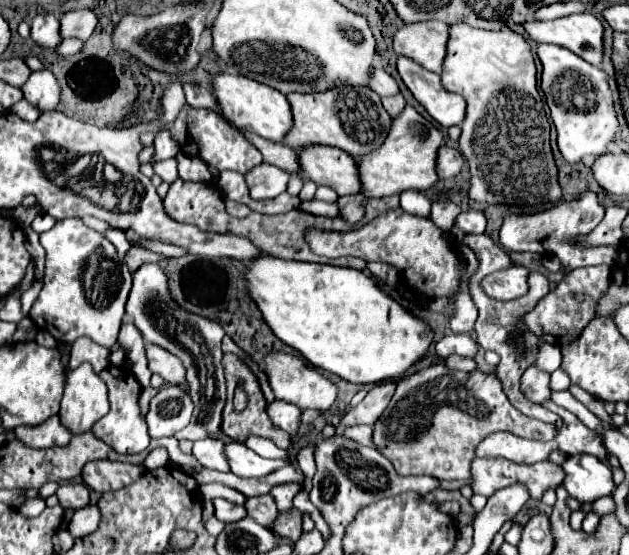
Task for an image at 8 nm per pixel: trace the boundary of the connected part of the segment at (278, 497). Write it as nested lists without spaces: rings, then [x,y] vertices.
[[[285,483],[285,485],[273,487],[271,495],[273,495],[275,503],[277,503],[279,513],[291,511],[291,507],[293,507],[293,497],[295,497],[299,491],[301,491],[301,485],[297,485],[297,483]]]

